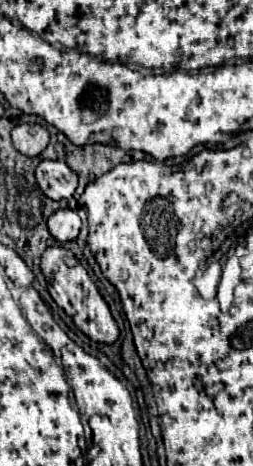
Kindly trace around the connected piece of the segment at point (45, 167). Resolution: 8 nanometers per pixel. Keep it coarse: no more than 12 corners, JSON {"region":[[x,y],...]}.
{"region":[[40,161],[36,181],[54,201],[72,199],[78,177],[64,161]]}

